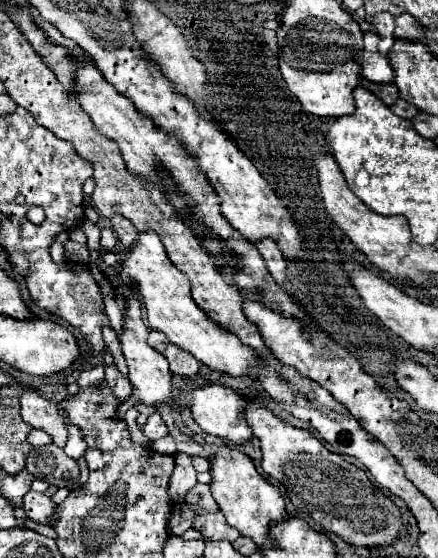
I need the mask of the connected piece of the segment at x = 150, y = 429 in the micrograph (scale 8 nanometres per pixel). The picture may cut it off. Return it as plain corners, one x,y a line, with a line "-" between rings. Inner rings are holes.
157,412
147,418
147,424
143,426
143,432
145,432
145,436
147,436
149,440
159,440
159,438
163,438
163,436
169,434
165,422
161,420
161,416
159,416

